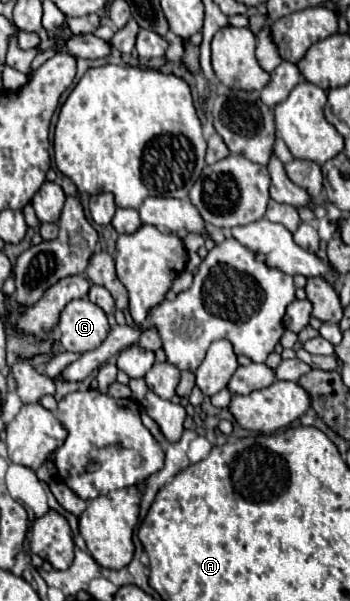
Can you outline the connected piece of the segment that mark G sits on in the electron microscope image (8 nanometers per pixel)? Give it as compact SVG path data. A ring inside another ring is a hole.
M75 299L67 303L59 317L61 345L65 351L87 353L103 343L109 333L107 315L89 299Z

